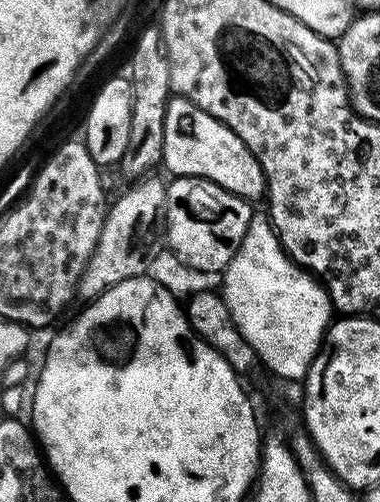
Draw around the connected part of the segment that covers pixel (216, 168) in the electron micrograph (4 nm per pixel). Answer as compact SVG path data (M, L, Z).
M171 97L167 100L161 163L163 167L167 166L172 171L170 173L172 176L188 175L198 179L208 179L221 185L229 193L239 195L248 201L262 200L267 189L267 182L263 179L263 170L249 149L242 143L241 137L237 137L237 133L233 133L233 129L229 129L221 121L209 117L209 113L205 113L205 109L197 109L197 105L193 105L187 99Z

